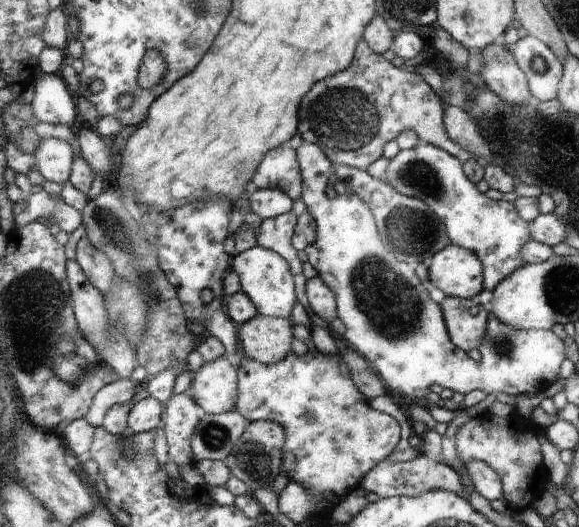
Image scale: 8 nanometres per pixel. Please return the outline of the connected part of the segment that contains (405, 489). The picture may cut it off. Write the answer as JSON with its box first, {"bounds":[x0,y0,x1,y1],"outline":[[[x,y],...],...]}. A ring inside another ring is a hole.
{"bounds":[361,454,466,498],"outline":[[[419,454],[415,459],[404,462],[395,461],[391,458],[383,463],[378,463],[372,470],[368,471],[368,474],[365,474],[361,485],[367,492],[373,491],[373,493],[377,493],[380,498],[392,498],[393,496],[411,496],[414,498],[422,493],[437,490],[464,496],[466,487],[461,482],[460,475],[443,462],[437,463]]]}

